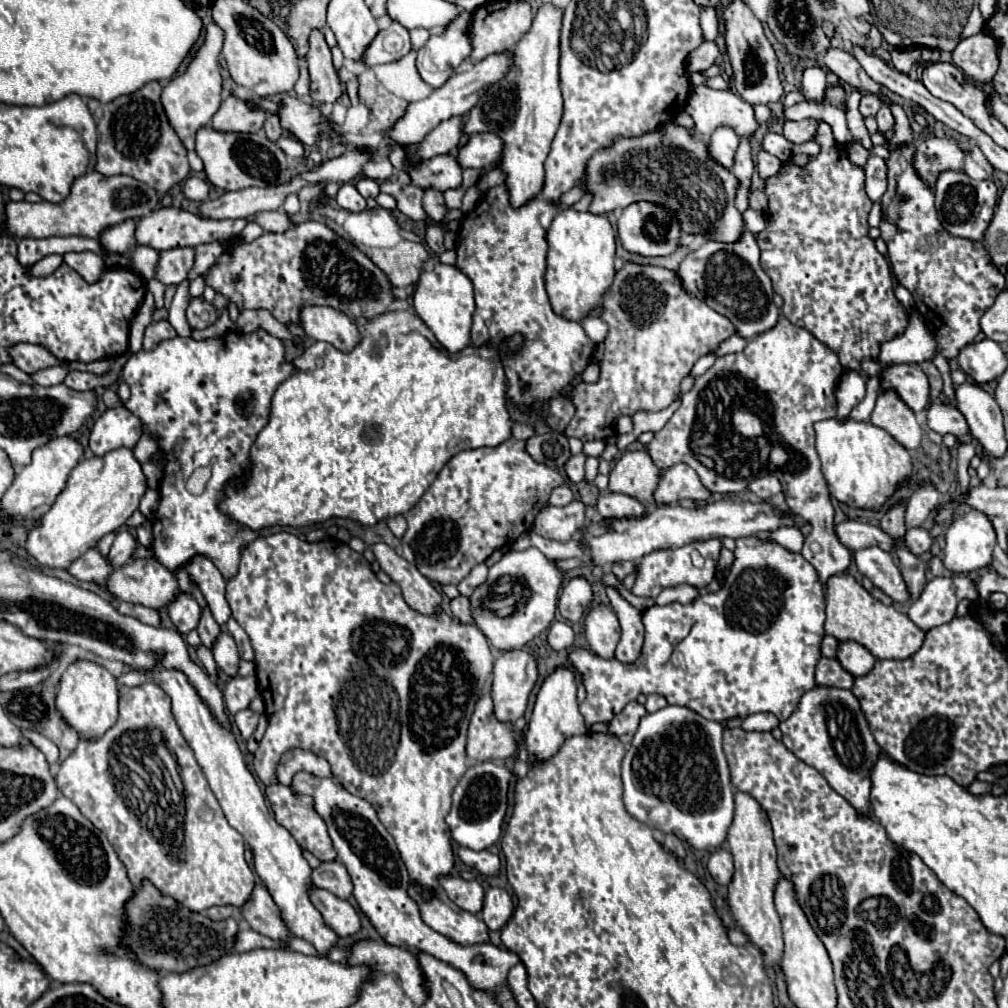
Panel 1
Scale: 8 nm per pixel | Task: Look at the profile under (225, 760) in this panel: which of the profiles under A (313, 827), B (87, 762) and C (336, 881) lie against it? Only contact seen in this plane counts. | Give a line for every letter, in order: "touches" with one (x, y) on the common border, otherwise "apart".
A: touches (280, 823)
B: touches (198, 762)
C: touches (312, 878)

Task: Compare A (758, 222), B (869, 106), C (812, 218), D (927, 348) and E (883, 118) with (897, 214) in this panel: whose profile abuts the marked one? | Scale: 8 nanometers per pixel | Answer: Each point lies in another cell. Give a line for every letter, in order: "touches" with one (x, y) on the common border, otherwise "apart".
A: apart
B: touches (874, 95)
C: touches (891, 269)
D: touches (930, 329)
E: touches (890, 113)

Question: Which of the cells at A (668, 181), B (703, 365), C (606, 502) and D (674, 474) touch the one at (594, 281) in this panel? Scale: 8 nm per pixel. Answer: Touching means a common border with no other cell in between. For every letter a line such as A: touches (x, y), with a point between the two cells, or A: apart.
A: touches (595, 213)
B: apart
C: apart
D: apart

